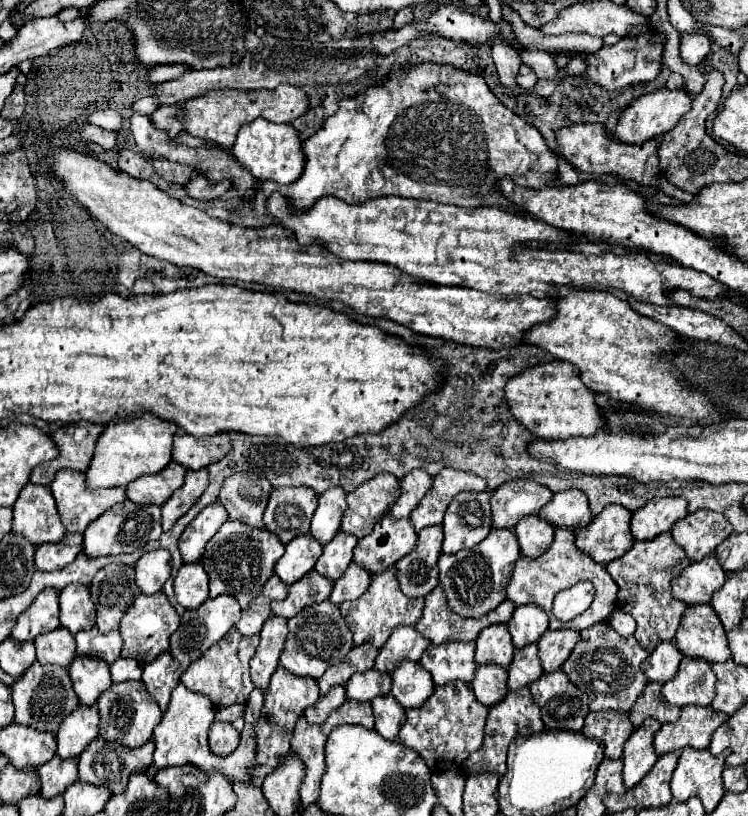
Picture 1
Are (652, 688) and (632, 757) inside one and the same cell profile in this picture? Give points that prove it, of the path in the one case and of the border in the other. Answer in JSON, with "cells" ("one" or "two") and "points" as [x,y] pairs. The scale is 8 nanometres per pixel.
{"cells":"two","points":[[634,728],[640,727],[645,722],[645,719],[648,718],[655,718],[657,719],[657,721],[659,721],[659,723],[662,724]]}

